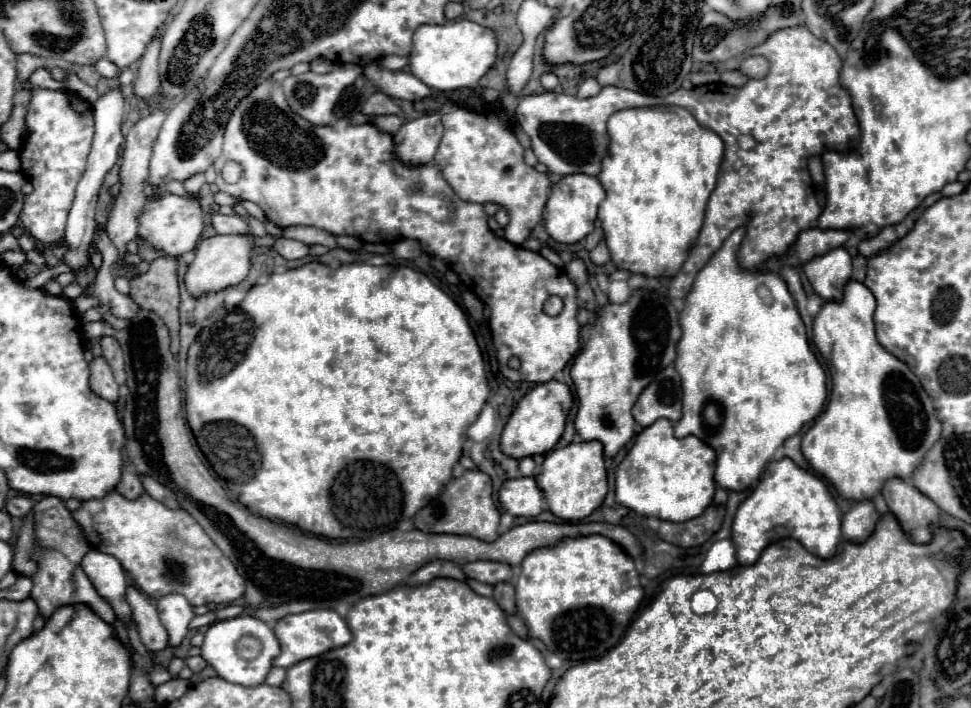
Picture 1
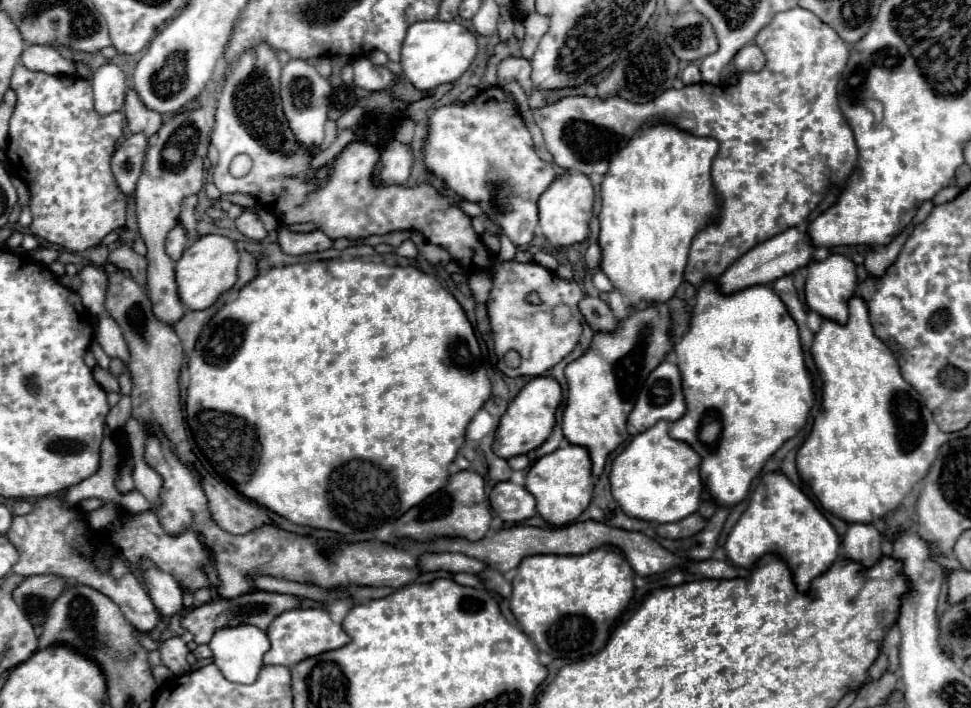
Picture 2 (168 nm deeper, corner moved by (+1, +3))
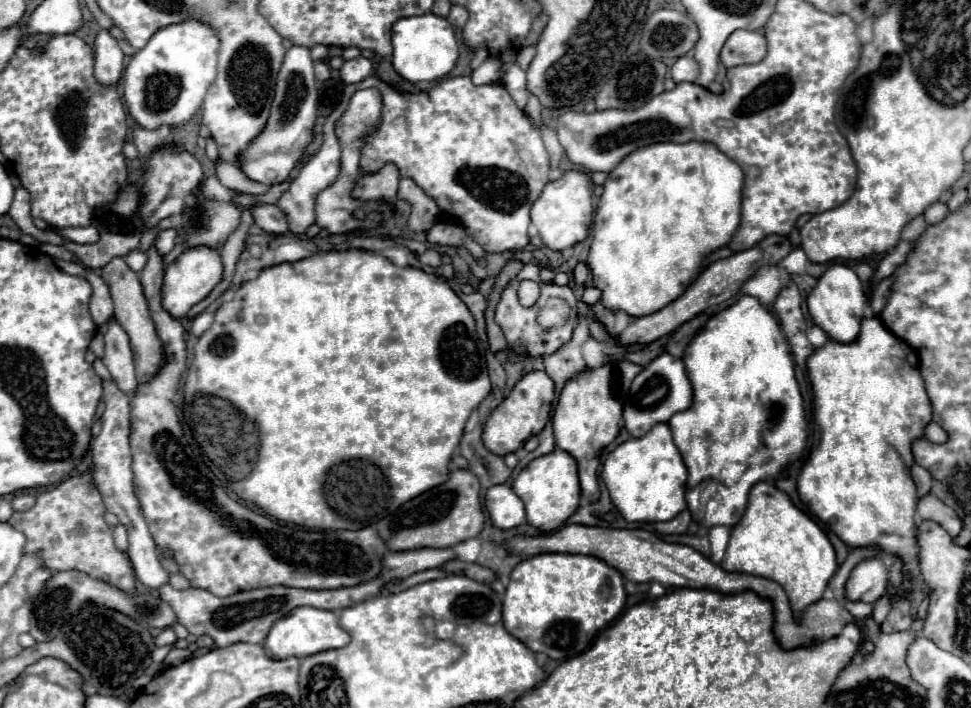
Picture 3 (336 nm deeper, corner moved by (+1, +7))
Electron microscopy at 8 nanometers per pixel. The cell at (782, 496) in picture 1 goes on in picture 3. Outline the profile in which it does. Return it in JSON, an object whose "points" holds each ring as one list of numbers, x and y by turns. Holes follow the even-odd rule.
{"points":[[760,481,752,487,748,507,742,519,732,527,726,555,722,559,724,571,740,571,758,577,768,577,780,583,798,617,810,603,822,599,828,579,838,569,836,551,820,525,802,509,798,509,790,495,770,481]]}

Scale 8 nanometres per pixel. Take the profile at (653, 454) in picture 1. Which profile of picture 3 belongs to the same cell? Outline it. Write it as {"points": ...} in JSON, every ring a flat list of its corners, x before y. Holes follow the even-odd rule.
{"points":[[656,423,644,437,618,445,606,457,600,477,626,521,670,521,686,509,686,465,670,439,666,423]]}

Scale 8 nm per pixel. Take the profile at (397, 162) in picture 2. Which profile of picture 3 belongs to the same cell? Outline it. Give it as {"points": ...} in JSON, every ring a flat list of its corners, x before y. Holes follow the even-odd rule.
{"points":[[386,163,378,173,366,173,358,179,352,195,356,199,386,199,390,203,396,201,400,183,400,171,394,163]]}

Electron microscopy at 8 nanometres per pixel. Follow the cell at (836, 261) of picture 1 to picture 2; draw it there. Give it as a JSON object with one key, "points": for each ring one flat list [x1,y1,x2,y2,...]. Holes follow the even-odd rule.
{"points":[[830,255,824,261,812,263,808,267,808,279,806,279,806,305,810,311,818,313,822,319,830,319,838,325,846,323,848,319,848,301,856,293,856,265,846,259,844,255]]}

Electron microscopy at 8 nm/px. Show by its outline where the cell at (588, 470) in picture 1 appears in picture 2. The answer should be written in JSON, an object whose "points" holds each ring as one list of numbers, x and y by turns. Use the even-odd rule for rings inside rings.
{"points":[[564,445,550,455,538,459,526,473,526,491,536,499,538,515,556,527,564,527,574,523,580,513,588,507,592,497,592,483,590,483,590,457,584,447,578,445]]}

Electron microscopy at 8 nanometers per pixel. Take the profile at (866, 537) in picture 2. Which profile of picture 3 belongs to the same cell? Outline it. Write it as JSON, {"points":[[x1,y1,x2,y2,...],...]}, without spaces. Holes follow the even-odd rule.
{"points":[[872,557,860,561,846,583,846,595,852,601,864,601,864,603,876,603,886,595,888,589,888,571,882,559]]}

